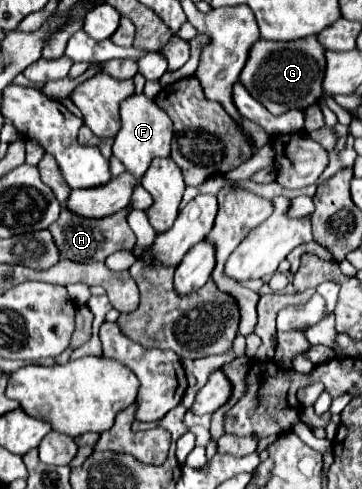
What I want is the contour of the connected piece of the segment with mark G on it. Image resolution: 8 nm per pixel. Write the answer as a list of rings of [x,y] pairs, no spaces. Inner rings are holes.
[[[316,35],[286,43],[258,39],[250,49],[250,57],[242,69],[240,83],[272,115],[282,115],[290,109],[308,109],[322,97],[322,81],[326,69],[324,53],[326,49],[320,45]]]

